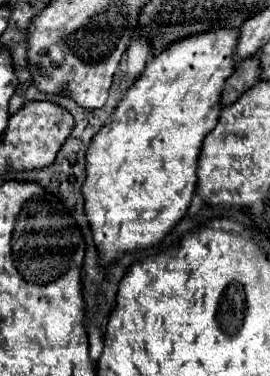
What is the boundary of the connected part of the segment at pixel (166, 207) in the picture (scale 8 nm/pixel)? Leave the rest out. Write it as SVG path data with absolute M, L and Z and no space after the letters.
M214 30L214 32L206 32L206 34L198 34L192 36L188 40L180 40L178 44L172 44L168 50L164 50L162 54L158 54L152 62L146 64L146 70L142 72L142 76L130 86L130 90L124 94L120 106L112 112L110 122L106 126L106 132L98 132L92 142L90 148L86 152L86 180L82 184L82 192L84 192L84 208L86 208L86 216L88 216L88 224L92 230L92 238L96 244L96 250L100 252L100 266L110 266L116 260L116 254L120 252L128 252L128 250L142 250L142 248L150 248L156 246L164 240L166 234L172 232L172 228L184 218L194 188L196 188L196 166L198 166L198 154L202 150L202 140L206 138L208 132L212 132L212 128L218 122L218 114L222 110L220 106L220 92L222 86L226 82L226 78L234 72L234 48L238 44L238 32L236 30Z

